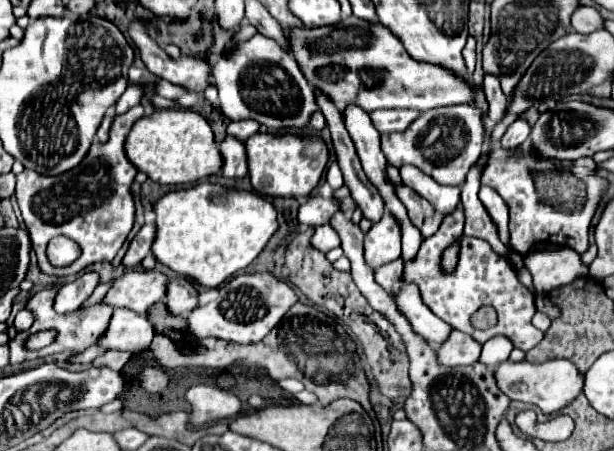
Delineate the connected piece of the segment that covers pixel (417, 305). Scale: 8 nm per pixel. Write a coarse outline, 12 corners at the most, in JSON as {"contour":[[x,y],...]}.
{"contour":[[405,283],[395,293],[399,313],[425,341],[439,345],[451,327]]}

